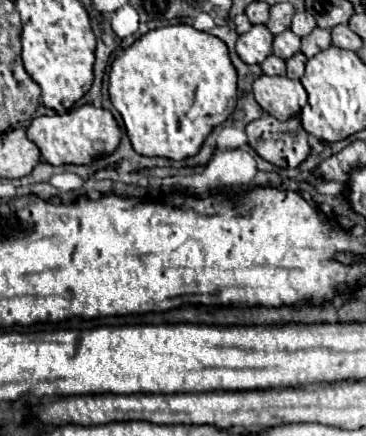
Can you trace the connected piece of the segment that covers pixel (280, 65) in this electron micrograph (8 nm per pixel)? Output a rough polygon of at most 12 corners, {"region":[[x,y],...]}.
{"region":[[273,54],[261,68],[267,76],[285,76],[285,60]]}

